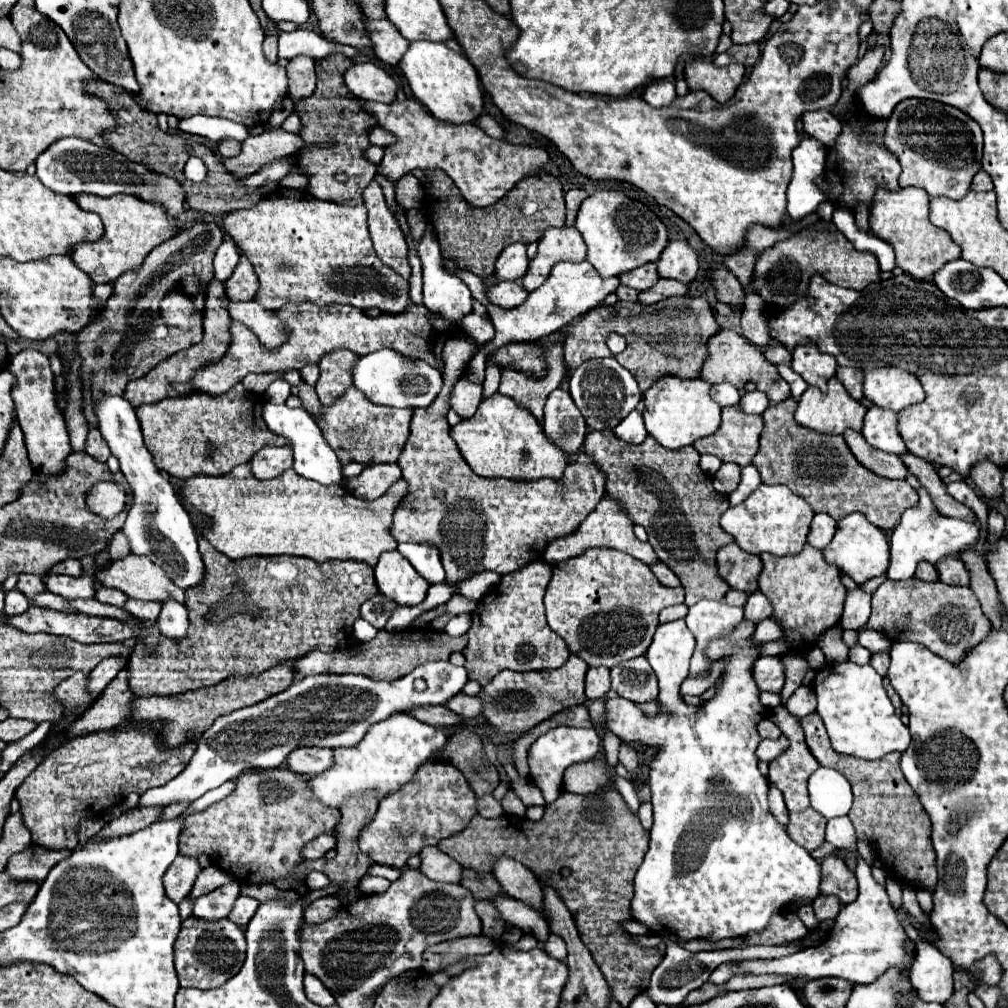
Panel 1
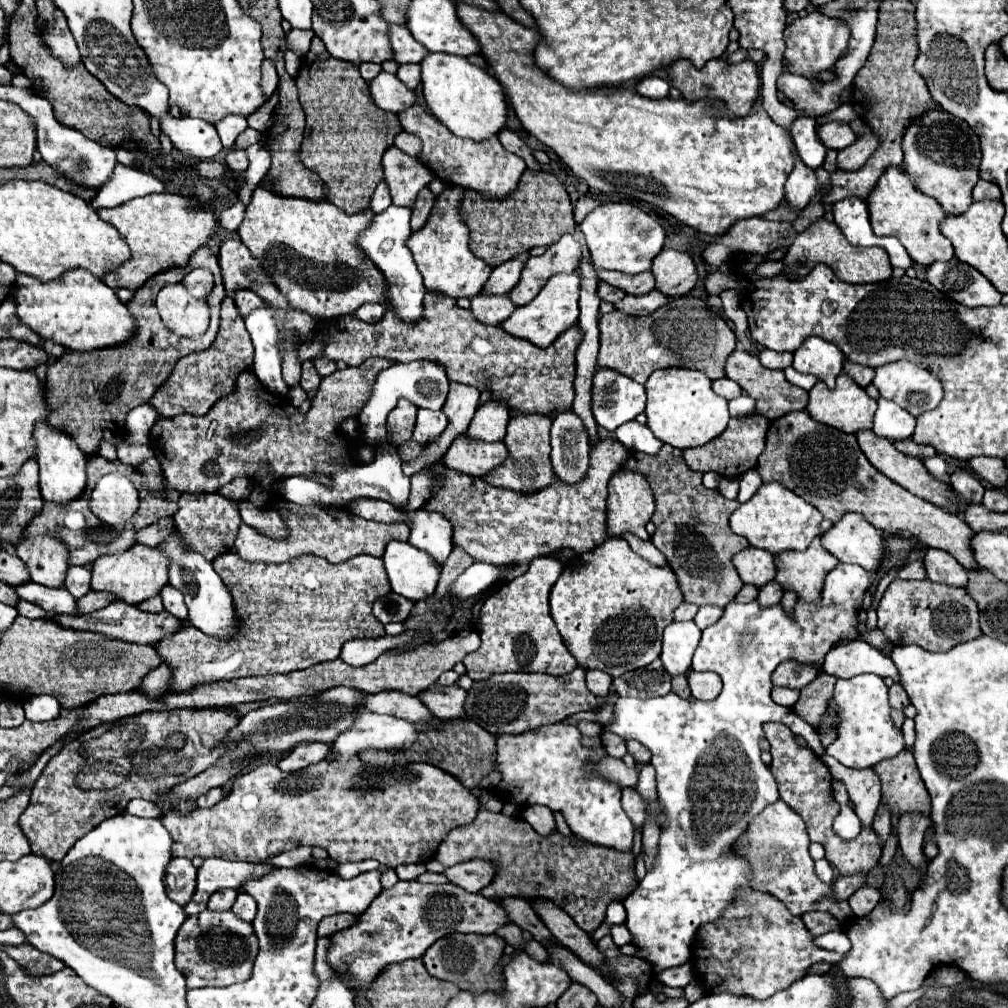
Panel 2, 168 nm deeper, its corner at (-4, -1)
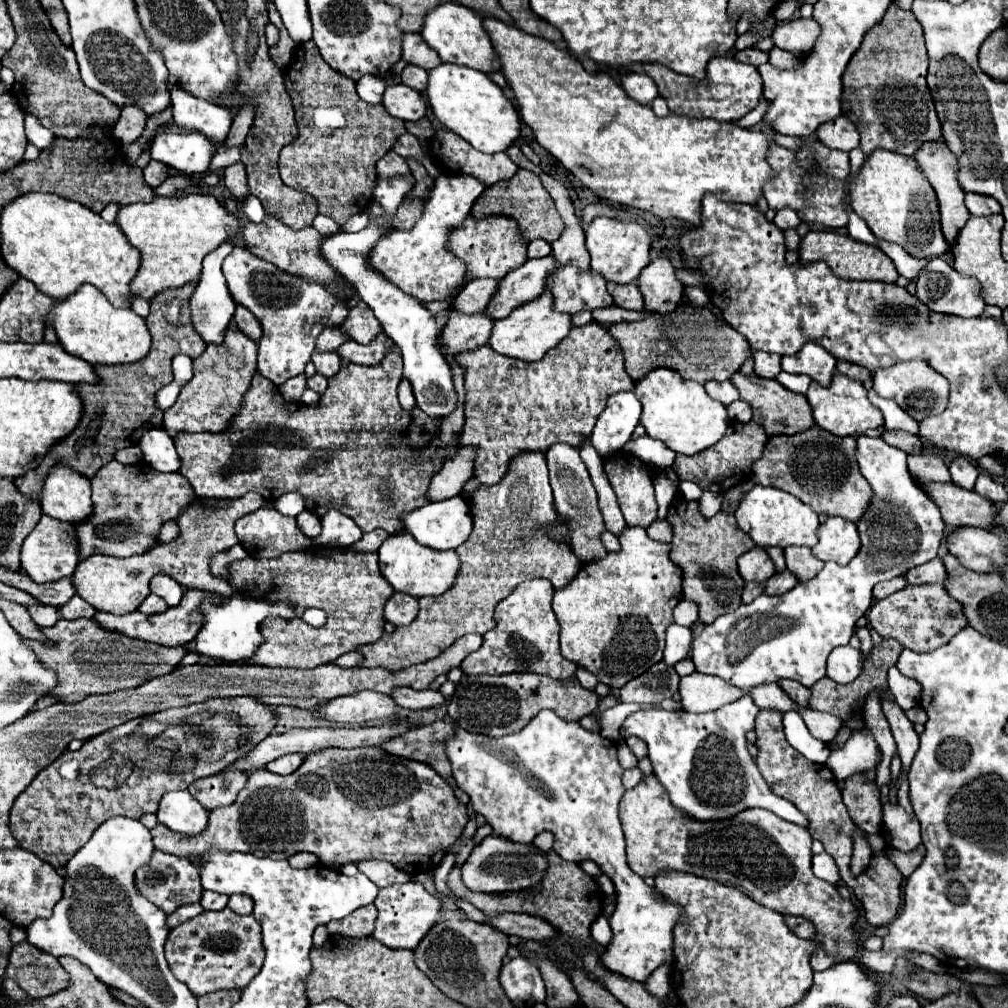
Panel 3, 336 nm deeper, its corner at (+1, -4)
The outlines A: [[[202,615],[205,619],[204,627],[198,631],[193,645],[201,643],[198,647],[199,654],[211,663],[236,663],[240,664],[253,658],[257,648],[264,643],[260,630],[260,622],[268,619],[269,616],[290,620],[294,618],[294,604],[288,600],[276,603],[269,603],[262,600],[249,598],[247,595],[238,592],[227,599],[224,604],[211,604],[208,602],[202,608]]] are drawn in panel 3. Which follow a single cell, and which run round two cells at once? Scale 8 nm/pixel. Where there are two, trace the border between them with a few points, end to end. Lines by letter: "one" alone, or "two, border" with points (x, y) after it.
A: one

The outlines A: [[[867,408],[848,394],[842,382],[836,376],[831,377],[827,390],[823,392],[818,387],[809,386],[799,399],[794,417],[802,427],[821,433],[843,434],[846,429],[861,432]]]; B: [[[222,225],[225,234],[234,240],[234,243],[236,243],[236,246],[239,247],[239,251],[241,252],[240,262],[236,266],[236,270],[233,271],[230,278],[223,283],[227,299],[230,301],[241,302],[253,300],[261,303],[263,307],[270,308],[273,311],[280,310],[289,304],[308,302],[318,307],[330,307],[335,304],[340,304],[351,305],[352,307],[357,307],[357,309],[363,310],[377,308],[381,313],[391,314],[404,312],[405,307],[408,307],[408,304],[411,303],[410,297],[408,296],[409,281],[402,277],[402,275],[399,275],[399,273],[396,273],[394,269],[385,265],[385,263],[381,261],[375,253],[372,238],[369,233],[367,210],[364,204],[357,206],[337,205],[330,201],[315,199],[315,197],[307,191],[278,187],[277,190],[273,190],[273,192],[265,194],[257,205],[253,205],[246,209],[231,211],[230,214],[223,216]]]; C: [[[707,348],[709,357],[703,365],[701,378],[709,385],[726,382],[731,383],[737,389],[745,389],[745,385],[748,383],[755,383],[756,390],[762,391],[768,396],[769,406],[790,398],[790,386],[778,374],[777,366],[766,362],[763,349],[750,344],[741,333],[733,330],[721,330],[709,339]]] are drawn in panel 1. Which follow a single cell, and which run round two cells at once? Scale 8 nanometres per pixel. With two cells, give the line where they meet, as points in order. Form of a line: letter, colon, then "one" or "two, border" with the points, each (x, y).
A: one
B: two, border (241, 254), (250, 263), (257, 279), (258, 288), (253, 299)
C: one

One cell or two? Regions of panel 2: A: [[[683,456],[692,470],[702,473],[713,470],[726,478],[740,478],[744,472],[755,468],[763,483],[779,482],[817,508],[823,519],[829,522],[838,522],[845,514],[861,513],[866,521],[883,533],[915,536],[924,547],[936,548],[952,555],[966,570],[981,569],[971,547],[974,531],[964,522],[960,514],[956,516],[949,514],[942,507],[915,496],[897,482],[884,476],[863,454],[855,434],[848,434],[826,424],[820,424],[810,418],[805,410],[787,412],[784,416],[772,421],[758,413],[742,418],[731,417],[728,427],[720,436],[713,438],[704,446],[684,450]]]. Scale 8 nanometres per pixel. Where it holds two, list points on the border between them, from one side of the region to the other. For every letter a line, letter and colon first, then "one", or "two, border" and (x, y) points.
A: two, border (771, 421), (765, 435), (764, 448), (757, 457), (755, 467)

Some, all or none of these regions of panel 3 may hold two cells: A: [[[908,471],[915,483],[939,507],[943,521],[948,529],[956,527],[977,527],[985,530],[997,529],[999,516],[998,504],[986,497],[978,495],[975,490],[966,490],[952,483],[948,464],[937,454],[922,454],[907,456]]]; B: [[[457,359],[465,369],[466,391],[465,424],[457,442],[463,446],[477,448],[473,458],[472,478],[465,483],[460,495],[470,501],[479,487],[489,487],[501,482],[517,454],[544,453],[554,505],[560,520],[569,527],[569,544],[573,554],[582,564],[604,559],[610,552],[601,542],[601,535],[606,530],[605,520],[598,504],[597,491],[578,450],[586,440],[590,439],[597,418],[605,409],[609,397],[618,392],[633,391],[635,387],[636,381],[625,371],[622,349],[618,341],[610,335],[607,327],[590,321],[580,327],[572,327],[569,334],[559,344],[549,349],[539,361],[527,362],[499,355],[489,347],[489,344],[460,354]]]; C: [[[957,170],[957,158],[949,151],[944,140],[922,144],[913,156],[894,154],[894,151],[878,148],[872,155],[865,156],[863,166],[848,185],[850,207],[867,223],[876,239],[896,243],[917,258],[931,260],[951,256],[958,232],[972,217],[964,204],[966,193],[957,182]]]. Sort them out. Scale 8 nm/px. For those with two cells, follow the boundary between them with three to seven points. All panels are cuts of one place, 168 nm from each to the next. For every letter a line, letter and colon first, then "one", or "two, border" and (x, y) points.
A: two, border (951, 483), (930, 482), (924, 490)
B: two, border (578, 449), (564, 442), (555, 442), (544, 454)
C: two, border (914, 156), (936, 194), (939, 226), (947, 243), (948, 254)

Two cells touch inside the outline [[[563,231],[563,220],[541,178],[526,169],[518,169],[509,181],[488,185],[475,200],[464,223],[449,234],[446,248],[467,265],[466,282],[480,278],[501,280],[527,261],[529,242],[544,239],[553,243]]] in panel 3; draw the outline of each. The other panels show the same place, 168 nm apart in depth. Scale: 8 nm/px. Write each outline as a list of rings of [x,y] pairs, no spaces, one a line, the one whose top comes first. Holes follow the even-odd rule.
[[[518,169],[509,181],[499,181],[488,185],[487,190],[475,200],[470,215],[481,219],[489,215],[506,215],[516,220],[524,239],[528,242],[533,239],[544,239],[553,243],[564,231],[564,223],[557,212],[554,200],[541,182],[541,178],[526,169]]]
[[[469,214],[464,223],[449,234],[446,248],[467,265],[465,281],[468,282],[480,278],[503,279],[509,271],[527,261],[528,245],[529,242],[524,239],[516,220],[506,215],[489,215],[475,219]]]

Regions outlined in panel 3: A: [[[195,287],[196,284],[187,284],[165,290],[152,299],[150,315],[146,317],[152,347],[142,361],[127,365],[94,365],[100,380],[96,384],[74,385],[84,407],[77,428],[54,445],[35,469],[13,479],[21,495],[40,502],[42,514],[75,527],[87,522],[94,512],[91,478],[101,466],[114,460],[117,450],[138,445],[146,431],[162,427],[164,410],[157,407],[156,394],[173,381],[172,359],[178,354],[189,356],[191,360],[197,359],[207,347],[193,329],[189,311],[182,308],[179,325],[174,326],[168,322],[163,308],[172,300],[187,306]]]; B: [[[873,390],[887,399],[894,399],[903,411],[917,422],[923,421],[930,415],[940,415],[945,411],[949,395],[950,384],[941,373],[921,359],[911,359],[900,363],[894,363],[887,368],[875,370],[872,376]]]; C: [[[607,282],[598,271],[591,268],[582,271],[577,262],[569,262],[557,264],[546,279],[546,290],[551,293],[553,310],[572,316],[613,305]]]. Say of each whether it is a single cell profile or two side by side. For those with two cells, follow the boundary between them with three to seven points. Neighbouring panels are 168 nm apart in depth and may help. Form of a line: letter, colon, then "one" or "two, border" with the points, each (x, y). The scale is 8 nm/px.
A: two, border (90, 479), (64, 463), (58, 463), (45, 476), (41, 487), (40, 501)
B: one
C: one

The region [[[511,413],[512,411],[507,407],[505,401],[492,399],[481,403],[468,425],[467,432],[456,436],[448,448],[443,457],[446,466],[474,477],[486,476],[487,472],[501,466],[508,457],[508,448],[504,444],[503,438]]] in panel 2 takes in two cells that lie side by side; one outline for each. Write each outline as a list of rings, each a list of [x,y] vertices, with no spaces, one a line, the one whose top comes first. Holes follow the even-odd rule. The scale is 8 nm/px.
[[[492,399],[481,403],[468,425],[467,434],[479,440],[503,440],[511,413],[505,401]]]
[[[467,432],[456,436],[443,457],[446,466],[474,477],[486,476],[508,457],[503,440],[487,441],[470,437]]]

